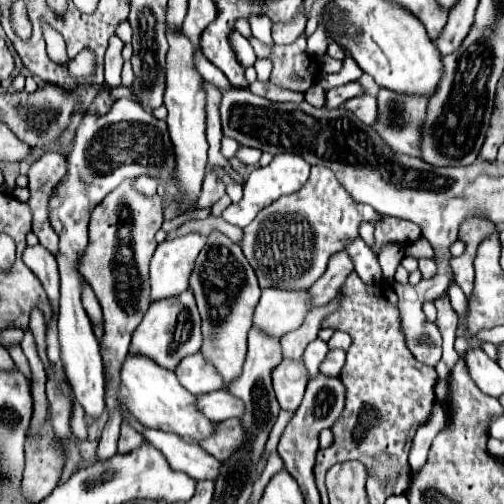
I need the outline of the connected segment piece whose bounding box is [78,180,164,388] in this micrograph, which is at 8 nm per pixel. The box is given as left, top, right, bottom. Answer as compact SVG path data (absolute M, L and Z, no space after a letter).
M124 180L110 192L90 216L90 240L84 256L80 258L78 272L92 286L104 310L102 358L108 368L108 388L118 388L118 366L126 358L132 334L152 302L148 268L158 246L154 234L160 230L162 220L162 198L146 198L138 194L130 180Z

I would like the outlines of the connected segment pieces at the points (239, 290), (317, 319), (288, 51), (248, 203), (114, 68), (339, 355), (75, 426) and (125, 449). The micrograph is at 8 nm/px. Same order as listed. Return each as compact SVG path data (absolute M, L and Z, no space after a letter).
M216 232L210 236L206 248L202 248L202 252L198 254L196 266L190 276L190 288L196 296L202 316L204 342L200 354L218 370L224 380L224 390L228 390L230 384L240 378L246 358L252 312L260 300L260 286L256 274L244 258L242 250L228 236Z
M332 300L326 308L312 308L308 314L306 314L306 320L304 324L294 330L294 332L288 332L284 338L280 338L280 346L282 346L282 356L284 358L290 358L290 360L300 360L302 354L304 354L304 348L318 338L318 330L320 330L320 322L322 322L322 316L334 312L336 308L336 300Z
M302 34L294 44L288 46L266 46L256 38L250 38L254 52L258 58L264 56L272 56L274 60L274 72L272 72L272 84L280 86L280 88L288 88L294 90L294 82L292 76L298 74L306 80L306 84L302 84L302 90L310 88L312 82L316 80L316 70L312 70L312 74L308 74L308 66L310 66L310 58L306 54L306 36Z
M280 152L280 154L274 156L274 160L272 160L268 166L256 168L256 170L248 176L248 180L246 180L246 184L244 184L244 196L242 196L242 200L236 202L236 204L230 204L220 216L222 216L228 224L234 224L234 226L238 226L238 228L244 228L244 226L248 226L248 224L256 218L256 214L258 214L262 208L266 208L268 204L272 204L274 200L278 200L278 198L284 196L284 194L294 194L294 192L298 192L298 190L304 186L304 182L308 180L308 174L310 174L310 166L308 166L308 162L306 162L302 156L290 154L290 152Z
M112 36L104 58L104 77L110 88L116 88L122 84L122 56L120 56L122 48L124 48L122 40L118 36Z
M330 350L326 360L320 366L320 372L328 378L338 378L344 364L346 364L346 352L344 350Z
M74 404L74 410L72 410L72 432L78 440L86 440L88 438L88 428L86 428L86 422L84 422L84 408L80 404Z
M122 422L122 430L120 430L120 440L118 440L118 452L120 454L128 454L136 448L142 446L142 434L138 434L134 428L128 426L128 422Z

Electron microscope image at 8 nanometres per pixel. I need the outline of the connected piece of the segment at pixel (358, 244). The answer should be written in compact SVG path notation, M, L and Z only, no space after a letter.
M356 238L356 240L352 240L350 244L346 244L344 252L352 258L356 274L358 274L366 284L368 284L368 282L378 284L378 280L382 278L378 258L374 256L374 252L366 246L366 242L364 242L362 238Z

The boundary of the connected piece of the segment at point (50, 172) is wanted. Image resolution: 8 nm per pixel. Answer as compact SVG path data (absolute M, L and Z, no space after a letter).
M44 152L38 160L32 162L28 178L30 178L30 210L34 214L32 232L40 238L40 244L48 248L54 256L58 256L59 237L48 220L48 202L54 192L54 184L60 184L66 176L66 160L58 152Z

